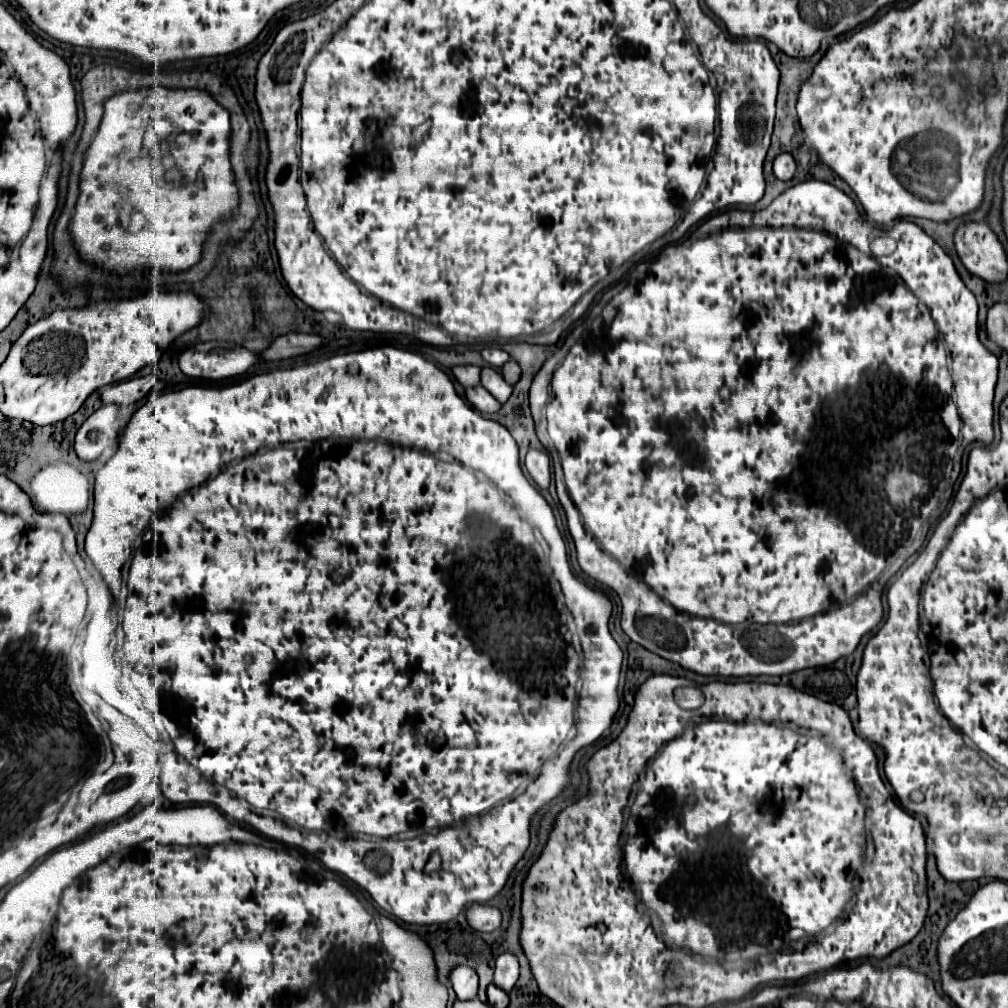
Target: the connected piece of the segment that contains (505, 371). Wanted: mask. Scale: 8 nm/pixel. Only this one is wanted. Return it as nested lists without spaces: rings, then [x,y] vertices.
[[[510,360],[510,362],[506,362],[506,364],[502,366],[502,376],[504,376],[504,380],[506,380],[508,384],[512,384],[512,386],[520,380],[520,374],[522,374],[522,368],[520,368],[520,364],[518,364],[516,360]]]

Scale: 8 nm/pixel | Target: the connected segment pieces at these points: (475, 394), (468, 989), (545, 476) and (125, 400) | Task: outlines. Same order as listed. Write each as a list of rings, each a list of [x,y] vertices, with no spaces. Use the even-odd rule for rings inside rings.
[[[482,386],[468,388],[468,390],[466,390],[466,398],[468,398],[468,402],[470,402],[476,410],[486,412],[486,414],[494,414],[494,412],[498,412],[498,410],[502,408],[502,404],[500,404],[486,388],[482,388]]]
[[[456,964],[450,972],[450,982],[460,1000],[474,998],[478,992],[478,974],[466,966],[466,964]]]
[[[530,450],[526,454],[524,466],[526,466],[528,474],[532,476],[532,480],[540,488],[548,488],[548,484],[550,484],[550,458],[544,450]]]
[[[149,374],[144,378],[134,378],[134,380],[106,386],[100,390],[100,402],[102,404],[116,404],[116,406],[134,404],[134,402],[142,400],[148,392],[152,392],[157,381],[158,378],[154,374]]]

